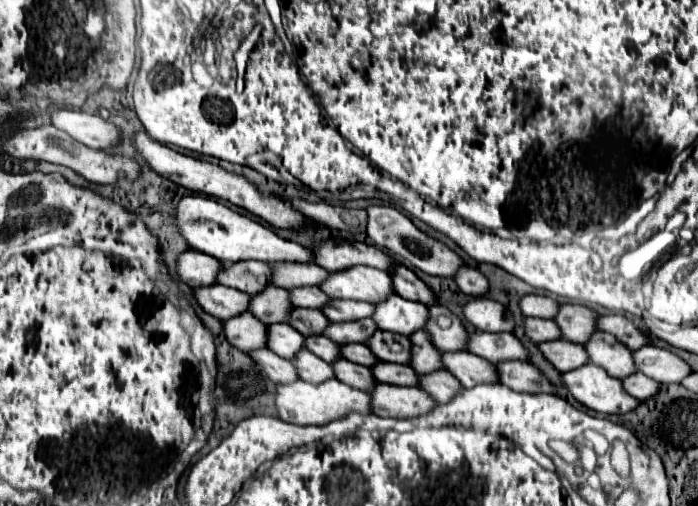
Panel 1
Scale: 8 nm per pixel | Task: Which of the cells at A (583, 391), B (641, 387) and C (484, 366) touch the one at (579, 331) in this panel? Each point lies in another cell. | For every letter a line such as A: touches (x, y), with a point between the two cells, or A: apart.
A: apart
B: apart
C: apart

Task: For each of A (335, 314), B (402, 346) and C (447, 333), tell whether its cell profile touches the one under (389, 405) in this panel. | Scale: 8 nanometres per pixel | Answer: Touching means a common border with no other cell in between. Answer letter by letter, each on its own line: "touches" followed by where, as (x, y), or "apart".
A: apart
B: apart
C: apart

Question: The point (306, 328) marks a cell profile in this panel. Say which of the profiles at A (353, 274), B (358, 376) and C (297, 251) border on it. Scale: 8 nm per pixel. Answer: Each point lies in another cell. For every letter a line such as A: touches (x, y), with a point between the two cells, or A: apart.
A: apart
B: apart
C: apart

